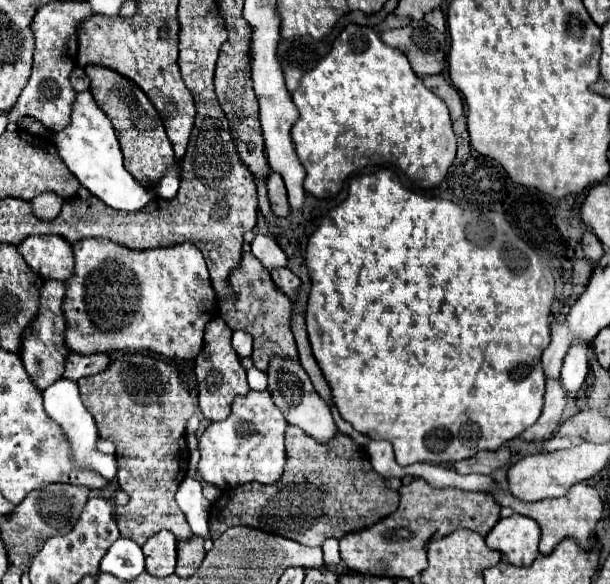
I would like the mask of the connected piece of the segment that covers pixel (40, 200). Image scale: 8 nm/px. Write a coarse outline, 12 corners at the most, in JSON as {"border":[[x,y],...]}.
{"border":[[54,192],[32,200],[34,214],[52,220],[60,214],[64,200]]}

